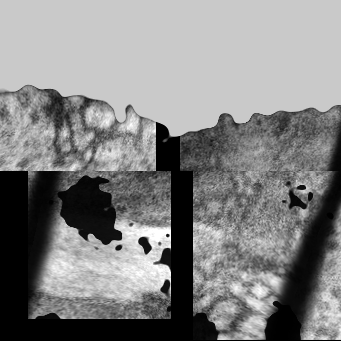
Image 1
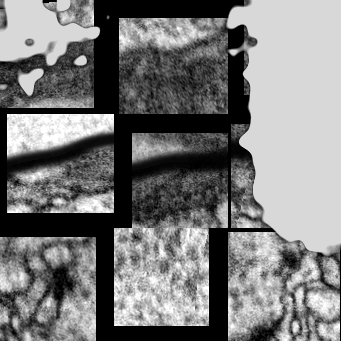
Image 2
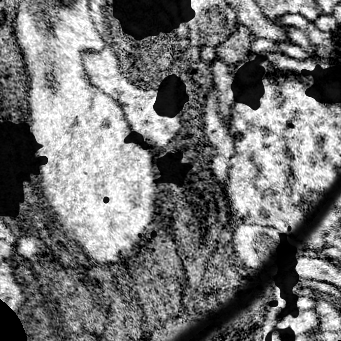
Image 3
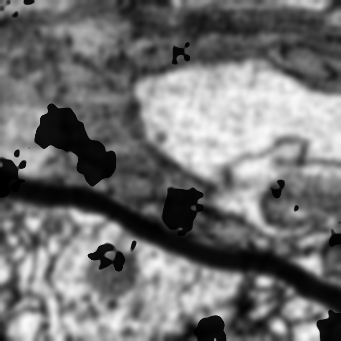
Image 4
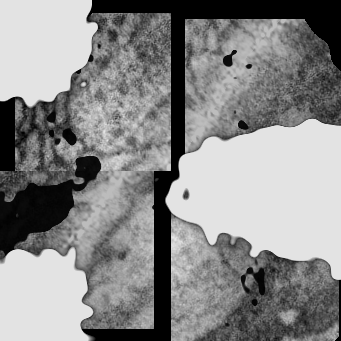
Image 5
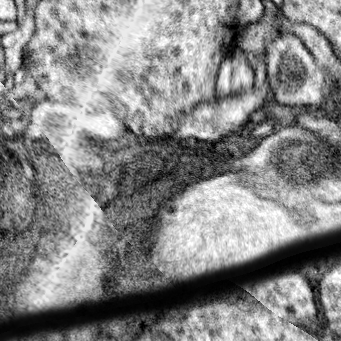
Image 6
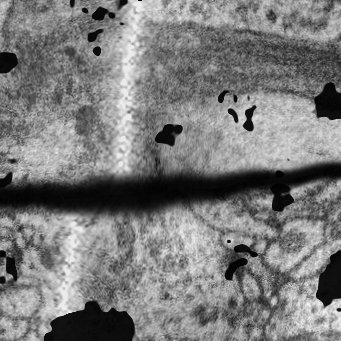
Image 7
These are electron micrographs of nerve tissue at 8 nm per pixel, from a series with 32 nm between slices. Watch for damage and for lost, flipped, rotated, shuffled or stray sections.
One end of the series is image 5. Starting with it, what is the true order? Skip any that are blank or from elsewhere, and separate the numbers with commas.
5, 3, 4, 6, 7, 2, 1

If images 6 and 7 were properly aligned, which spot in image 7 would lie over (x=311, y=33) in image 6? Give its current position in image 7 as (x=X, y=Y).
(x=304, y=273)

